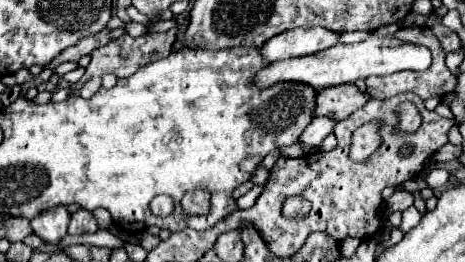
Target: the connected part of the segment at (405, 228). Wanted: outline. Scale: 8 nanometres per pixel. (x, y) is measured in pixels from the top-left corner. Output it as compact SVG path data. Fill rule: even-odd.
M415 206L407 208L407 210L403 212L403 220L401 220L401 224L399 224L399 230L401 230L403 234L407 234L411 228L415 228L415 226L419 224L421 218L423 218L423 216L415 210Z

